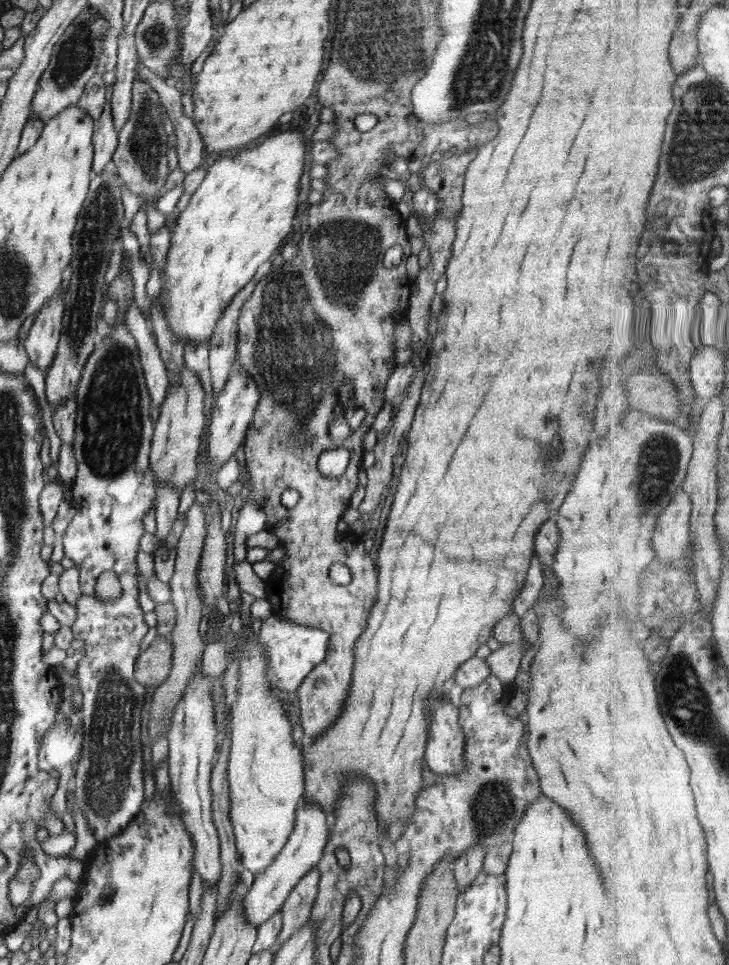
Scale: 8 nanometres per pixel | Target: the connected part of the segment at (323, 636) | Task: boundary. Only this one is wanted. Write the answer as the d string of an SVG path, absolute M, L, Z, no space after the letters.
M268 615L266 620L263 620L259 640L264 648L264 656L268 658L266 663L266 676L272 682L272 688L278 692L292 694L298 690L299 684L310 674L310 671L315 668L318 663L321 663L328 652L329 634L318 628L310 626L302 626L294 620L286 620L286 618L278 618L278 616Z

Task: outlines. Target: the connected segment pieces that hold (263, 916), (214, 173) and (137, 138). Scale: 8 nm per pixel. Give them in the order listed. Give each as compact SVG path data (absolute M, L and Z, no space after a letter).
M304 802L299 804L296 812L295 825L288 842L282 851L276 856L274 862L270 863L264 871L253 877L251 888L243 890L242 899L243 916L245 922L252 927L258 928L267 922L274 914L280 913L288 894L294 890L296 883L306 872L316 867L323 858L327 840L330 836L331 819L317 806Z
M288 129L266 137L263 143L253 148L220 156L206 169L202 183L191 194L186 209L176 218L164 266L163 286L166 291L157 298L169 330L183 345L210 343L226 306L254 278L258 266L269 260L288 233L293 233L292 221L298 202L301 201L299 189L306 166L304 142L304 136L299 130Z
M135 76L133 83L130 117L118 134L118 146L112 157L111 167L116 168L120 180L124 181L126 187L141 200L143 197L148 199L161 194L170 174L166 158L168 134L164 131L160 111L162 104L159 102L156 90L140 76Z

